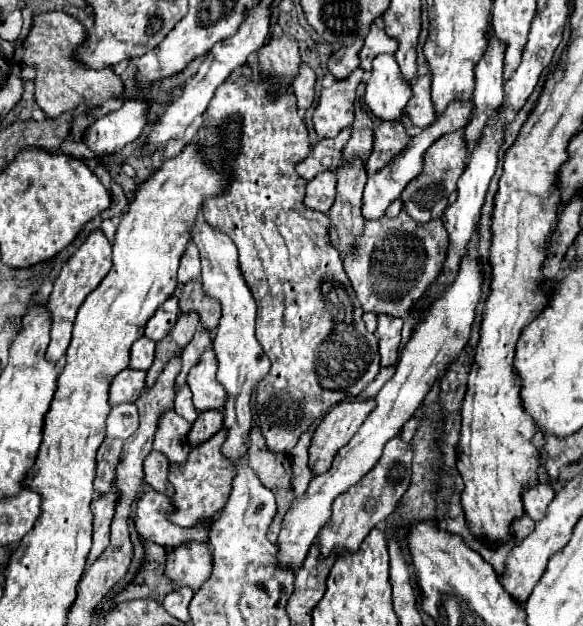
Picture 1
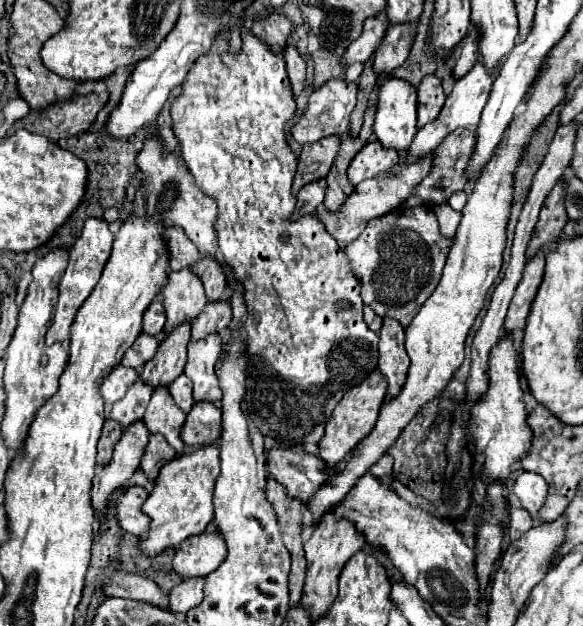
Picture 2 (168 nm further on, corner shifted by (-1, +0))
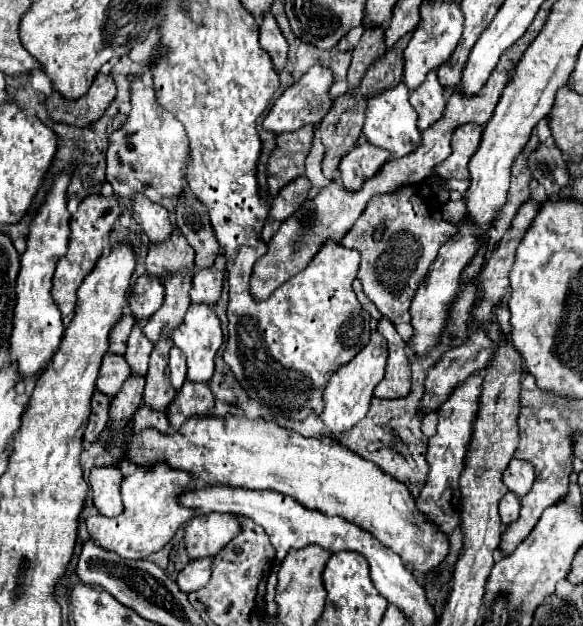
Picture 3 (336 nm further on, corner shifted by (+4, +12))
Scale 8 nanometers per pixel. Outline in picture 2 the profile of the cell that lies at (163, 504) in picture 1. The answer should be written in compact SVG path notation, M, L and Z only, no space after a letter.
M129 486L117 500L115 500L115 510L117 510L117 522L121 530L131 532L135 536L147 534L149 520L141 512L143 502L147 500L147 490L141 486Z

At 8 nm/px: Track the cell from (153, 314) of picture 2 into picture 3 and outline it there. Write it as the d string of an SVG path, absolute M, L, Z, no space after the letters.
M150 276L138 278L130 296L132 314L138 320L148 320L154 312L158 312L162 302L164 302L164 286Z

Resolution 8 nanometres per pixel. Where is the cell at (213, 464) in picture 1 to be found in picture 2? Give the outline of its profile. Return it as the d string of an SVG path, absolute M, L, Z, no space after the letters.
M205 446L193 454L185 454L167 462L159 470L159 480L155 480L141 512L149 516L149 532L139 538L139 548L147 558L159 556L163 550L181 544L185 538L203 534L205 526L213 518L213 488L219 476L219 448Z

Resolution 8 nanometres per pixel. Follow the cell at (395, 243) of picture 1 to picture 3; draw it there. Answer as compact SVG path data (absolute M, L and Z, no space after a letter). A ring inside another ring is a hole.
M422 182L400 188L392 194L374 196L350 232L342 238L342 246L360 252L362 260L358 280L364 286L364 294L384 316L388 316L394 324L400 324L410 322L408 308L416 288L428 274L428 268L436 260L440 246L450 240L454 232L456 226L446 222L440 214L436 194L426 186L426 182ZM382 224L386 226L386 232L380 240L374 240L374 230Z

